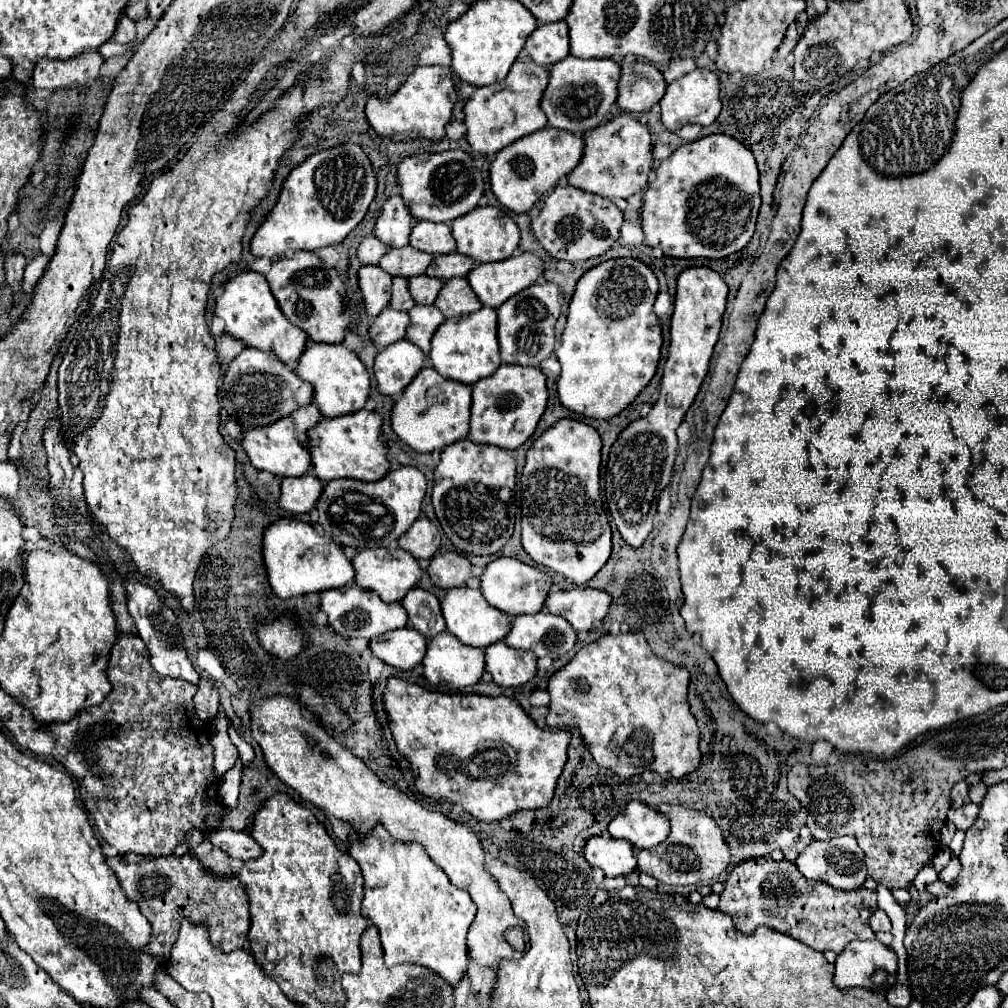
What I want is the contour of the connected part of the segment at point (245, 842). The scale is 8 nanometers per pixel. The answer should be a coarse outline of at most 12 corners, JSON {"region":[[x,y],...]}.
{"region":[[236,830],[208,832],[212,844],[230,858],[250,860],[262,856],[262,848]]}

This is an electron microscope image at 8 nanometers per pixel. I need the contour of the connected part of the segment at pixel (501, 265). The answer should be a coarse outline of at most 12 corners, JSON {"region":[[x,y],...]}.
{"region":[[536,254],[476,264],[466,276],[484,306],[498,308],[536,284]]}

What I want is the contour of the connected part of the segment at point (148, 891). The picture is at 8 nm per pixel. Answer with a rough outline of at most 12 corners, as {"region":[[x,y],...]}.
{"region":[[192,854],[108,858],[168,960],[180,920],[204,920],[232,952],[250,930],[238,876]]}

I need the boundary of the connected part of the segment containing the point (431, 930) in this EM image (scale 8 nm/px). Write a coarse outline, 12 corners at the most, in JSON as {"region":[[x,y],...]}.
{"region":[[350,844],[386,966],[456,986],[476,916],[420,844]]}

